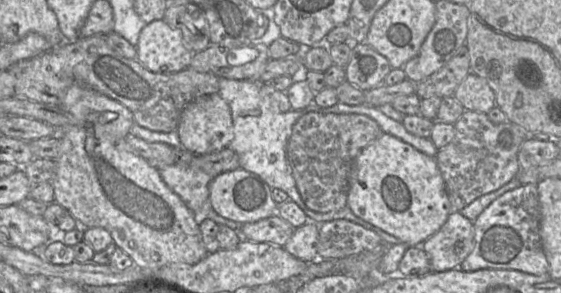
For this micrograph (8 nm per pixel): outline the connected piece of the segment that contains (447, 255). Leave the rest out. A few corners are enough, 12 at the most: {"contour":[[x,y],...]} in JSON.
{"contour":[[460,212],[421,244],[431,272],[459,268],[474,246]]}

